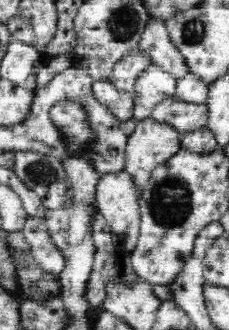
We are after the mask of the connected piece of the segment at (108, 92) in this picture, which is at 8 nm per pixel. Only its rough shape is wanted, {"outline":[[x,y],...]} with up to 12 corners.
{"outline":[[94,81],[94,97],[119,122],[133,118],[134,97],[106,81]]}

